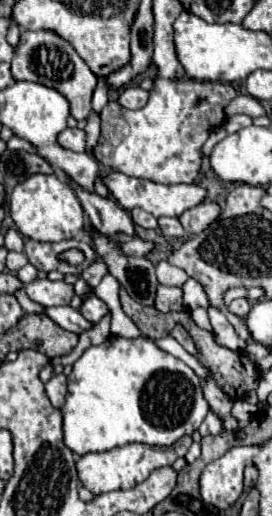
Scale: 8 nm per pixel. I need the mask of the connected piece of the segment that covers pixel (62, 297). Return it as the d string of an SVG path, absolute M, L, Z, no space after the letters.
M35 279L33 283L25 285L25 291L31 301L39 305L69 305L73 297L73 287L63 281L49 281L49 279Z

